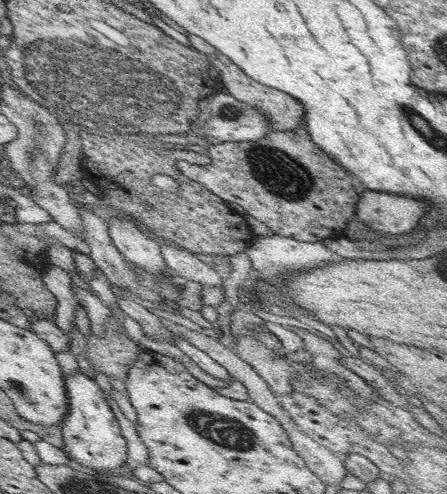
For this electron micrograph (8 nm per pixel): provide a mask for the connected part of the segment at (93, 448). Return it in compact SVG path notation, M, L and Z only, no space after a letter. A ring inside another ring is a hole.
M63 374L68 391L68 414L62 422L64 451L69 458L92 470L112 473L129 458L126 437L122 435L118 419L110 409L103 390L96 381L80 374L67 376Z

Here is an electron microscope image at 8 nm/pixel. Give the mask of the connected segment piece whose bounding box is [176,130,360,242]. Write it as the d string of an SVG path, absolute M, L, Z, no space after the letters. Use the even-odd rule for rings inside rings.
M270 131L254 142L210 141L208 151L208 164L202 169L190 170L190 162L186 161L178 162L178 169L224 201L241 206L248 216L266 224L274 233L302 242L321 242L324 238L344 236L344 229L354 218L360 195L354 191L350 175L302 131Z

